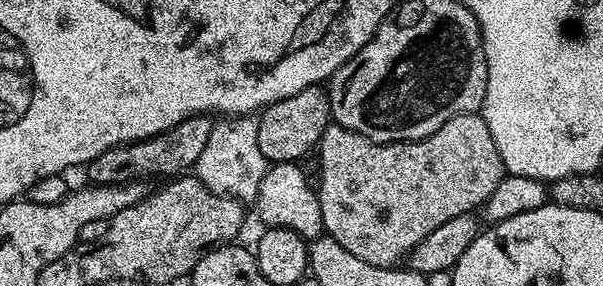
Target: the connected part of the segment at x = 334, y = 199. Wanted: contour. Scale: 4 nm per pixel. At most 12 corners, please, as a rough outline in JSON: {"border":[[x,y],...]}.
{"border":[[485,117],[321,136],[322,229],[396,265],[507,175]]}

